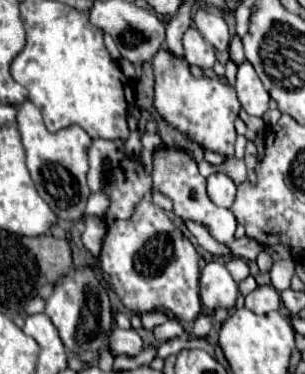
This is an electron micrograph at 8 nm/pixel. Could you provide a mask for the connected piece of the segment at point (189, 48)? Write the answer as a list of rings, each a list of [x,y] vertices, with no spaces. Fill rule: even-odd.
[[[188,28],[184,32],[184,56],[190,66],[200,66],[202,70],[210,70],[216,62],[214,48],[202,38],[196,28]]]

